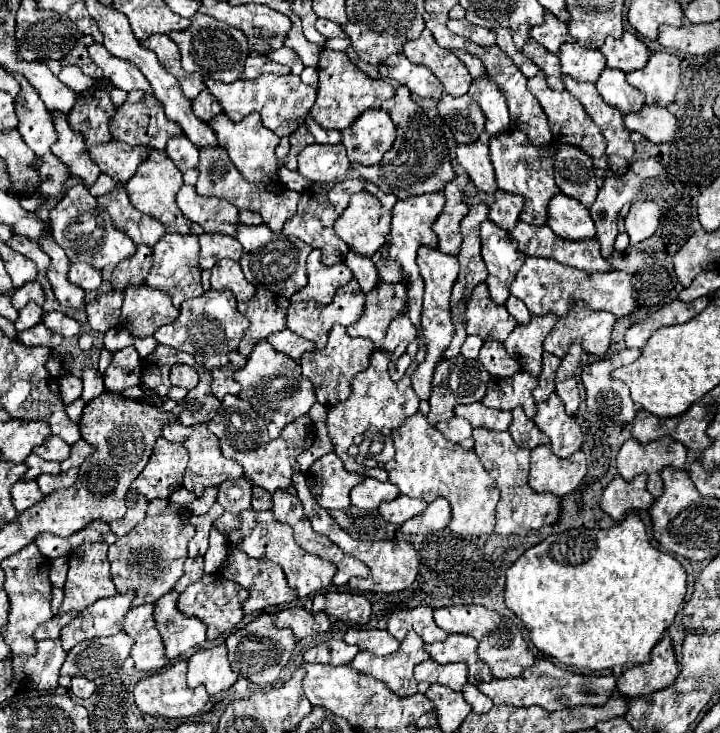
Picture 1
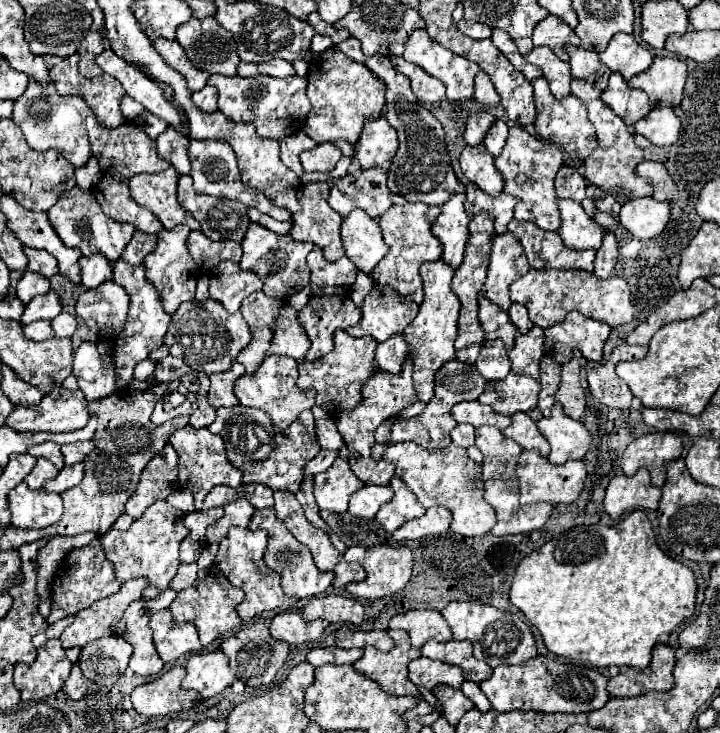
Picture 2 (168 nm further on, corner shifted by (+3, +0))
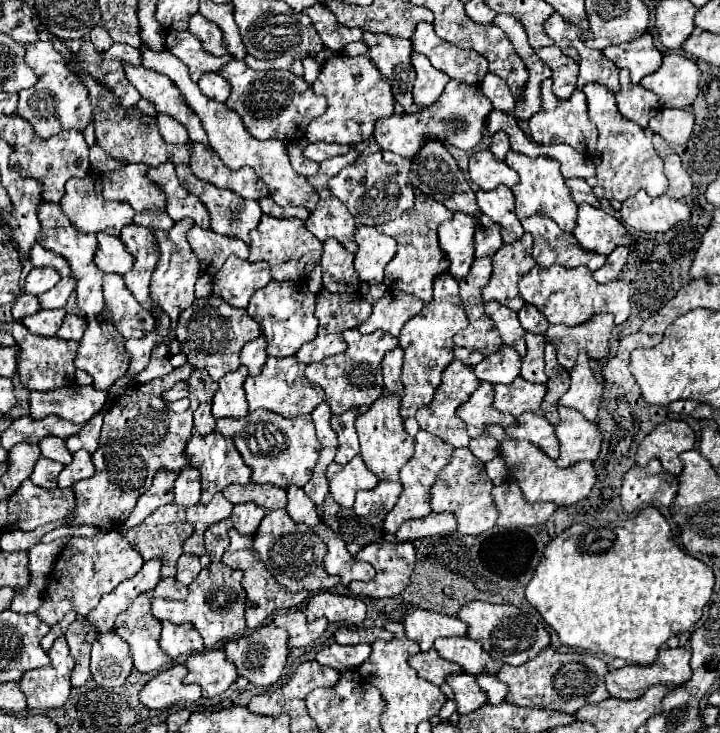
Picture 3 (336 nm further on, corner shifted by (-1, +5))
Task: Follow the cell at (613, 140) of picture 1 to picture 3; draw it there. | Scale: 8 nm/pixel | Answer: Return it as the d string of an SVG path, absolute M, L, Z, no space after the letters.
M586 84L584 94L588 98L588 116L598 128L598 146L594 154L594 164L596 164L596 180L598 186L604 190L604 198L624 202L642 188L650 196L666 194L668 180L662 172L662 158L656 154L648 132L640 128L636 122L626 120L618 112L614 94L602 88L600 84Z

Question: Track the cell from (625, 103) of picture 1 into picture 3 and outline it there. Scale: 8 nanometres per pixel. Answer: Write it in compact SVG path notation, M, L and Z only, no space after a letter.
M620 70L620 92L616 94L616 102L618 102L618 110L624 118L636 122L638 126L646 128L650 122L650 110L656 110L658 104L658 96L646 88L642 88L640 84L632 84L628 70Z

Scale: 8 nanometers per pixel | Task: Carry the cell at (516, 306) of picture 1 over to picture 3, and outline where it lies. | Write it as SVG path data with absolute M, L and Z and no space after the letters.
M526 304L520 312L518 312L518 318L520 318L520 324L526 332L532 332L532 334L544 334L546 328L548 328L548 320L544 318L542 312L538 312L532 304Z

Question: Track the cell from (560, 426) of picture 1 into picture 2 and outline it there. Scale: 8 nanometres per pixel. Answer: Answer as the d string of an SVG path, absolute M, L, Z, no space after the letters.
M554 403L550 417L538 421L538 429L552 447L548 461L554 465L562 465L568 459L582 459L590 447L588 429L580 421L566 417L558 403Z

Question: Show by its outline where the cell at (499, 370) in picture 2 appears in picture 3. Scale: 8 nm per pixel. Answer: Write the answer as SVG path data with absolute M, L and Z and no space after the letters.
M502 346L494 356L484 358L478 366L474 366L474 374L478 380L490 384L510 384L520 374L522 358L510 346Z

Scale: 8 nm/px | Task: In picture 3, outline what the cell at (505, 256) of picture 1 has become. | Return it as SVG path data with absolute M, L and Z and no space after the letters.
M526 232L514 244L504 244L496 252L492 262L492 276L486 288L482 290L484 302L500 302L510 310L518 312L524 306L524 300L518 292L518 280L536 266L532 258L532 236Z

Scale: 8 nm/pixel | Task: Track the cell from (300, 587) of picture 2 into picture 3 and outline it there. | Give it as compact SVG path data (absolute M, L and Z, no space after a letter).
M274 510L268 512L254 536L254 550L260 554L266 570L290 592L300 592L308 590L312 594L324 590L324 580L328 578L324 570L324 554L326 554L326 544L322 538L312 532L304 524L296 524L286 510Z

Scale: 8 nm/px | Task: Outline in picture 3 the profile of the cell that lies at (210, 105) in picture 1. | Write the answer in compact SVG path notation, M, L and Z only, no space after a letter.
M206 72L200 82L198 82L202 94L206 94L208 98L212 100L218 100L218 102L226 102L226 98L230 96L230 84L228 80L224 80L220 76L220 72Z

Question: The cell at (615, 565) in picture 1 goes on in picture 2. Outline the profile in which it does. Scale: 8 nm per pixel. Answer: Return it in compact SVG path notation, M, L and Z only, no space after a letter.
M632 511L618 525L612 525L612 527L606 527L606 525L578 525L574 529L564 531L560 537L554 537L552 541L548 541L546 545L534 549L528 557L524 557L524 561L520 561L520 565L516 567L516 573L514 573L512 585L510 585L510 603L514 607L518 607L528 617L532 627L536 627L540 631L542 641L544 641L544 645L550 653L554 653L556 657L566 657L566 659L576 659L576 661L590 661L590 665L598 667L598 669L606 669L610 665L646 669L650 665L650 653L652 653L652 647L658 643L658 637L662 633L672 633L680 623L690 619L692 613L694 613L694 601L696 601L694 573L686 565L682 565L682 563L678 563L672 557L662 553L662 549L656 543L656 535L652 531L652 525L650 525L644 511Z

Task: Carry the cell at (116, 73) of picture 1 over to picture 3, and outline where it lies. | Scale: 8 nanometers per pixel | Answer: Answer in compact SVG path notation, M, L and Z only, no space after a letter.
M124 64L124 70L128 80L140 92L140 96L156 106L156 112L176 118L180 124L186 126L192 142L200 142L208 146L208 138L204 126L200 124L200 118L188 108L188 104L184 104L180 90L176 88L176 84L172 84L172 80L168 80L168 76L132 64Z

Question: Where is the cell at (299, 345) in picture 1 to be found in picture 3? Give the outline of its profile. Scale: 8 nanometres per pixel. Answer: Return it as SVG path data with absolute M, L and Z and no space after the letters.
M272 280L272 284L260 288L252 296L246 312L248 316L256 318L256 322L260 322L264 338L268 342L266 346L268 356L284 358L284 356L294 356L304 342L316 338L318 320L314 316L314 306L316 306L316 296L308 290L304 280L296 280L296 284L288 284L288 280L284 280L284 284Z

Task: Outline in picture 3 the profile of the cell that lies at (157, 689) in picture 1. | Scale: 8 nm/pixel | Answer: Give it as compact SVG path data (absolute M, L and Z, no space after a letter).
M176 664L158 676L154 676L142 690L140 690L140 702L150 710L162 710L170 708L178 702L192 704L200 698L202 688L200 686L186 686L182 680L186 676L186 666Z

